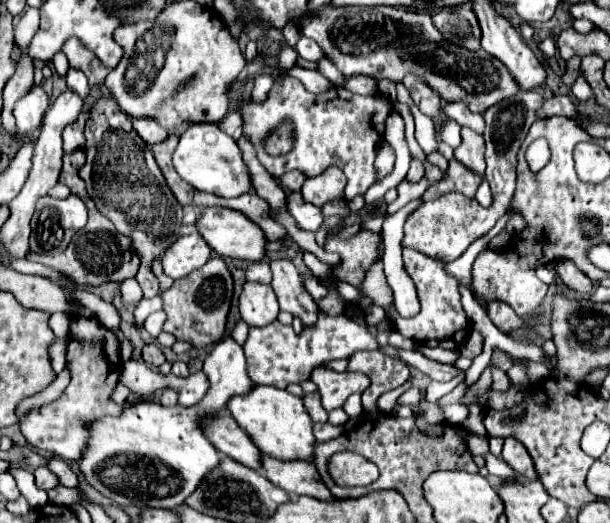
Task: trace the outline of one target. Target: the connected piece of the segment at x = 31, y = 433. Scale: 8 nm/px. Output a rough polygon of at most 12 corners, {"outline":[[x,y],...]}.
{"outline":[[73,316],[71,382],[21,422],[29,446],[79,460],[109,400],[119,340]]}

